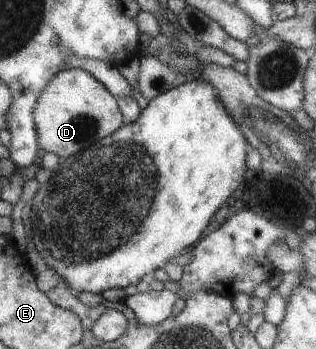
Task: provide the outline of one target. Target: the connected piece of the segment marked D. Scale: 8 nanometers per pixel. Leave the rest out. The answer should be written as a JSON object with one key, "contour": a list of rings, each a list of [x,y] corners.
{"contour":[[[73,68],[56,73],[40,93],[34,109],[34,123],[40,151],[52,152],[60,159],[66,159],[112,135],[124,121],[117,98],[94,75]]]}

